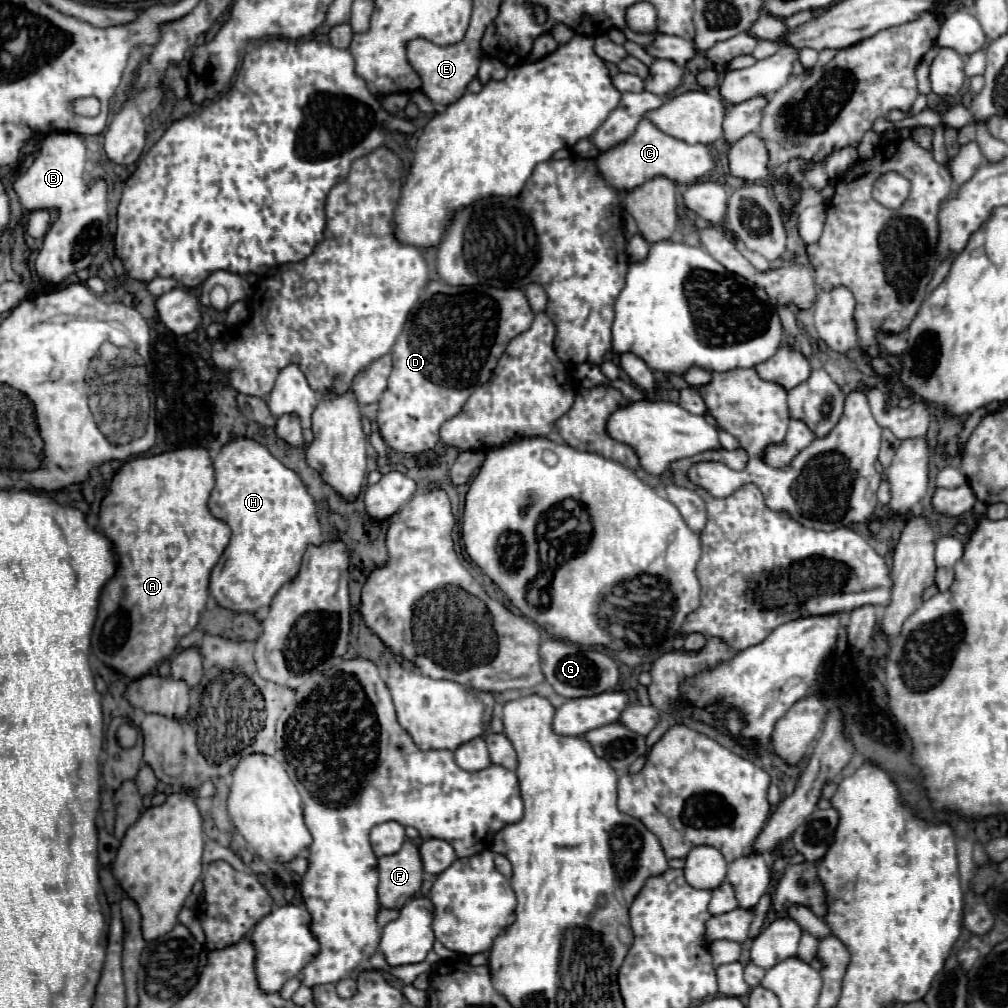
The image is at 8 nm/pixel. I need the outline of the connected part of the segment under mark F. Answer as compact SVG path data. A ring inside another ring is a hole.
M407 840L397 854L379 860L379 902L383 908L401 908L421 890L423 862L415 842Z

